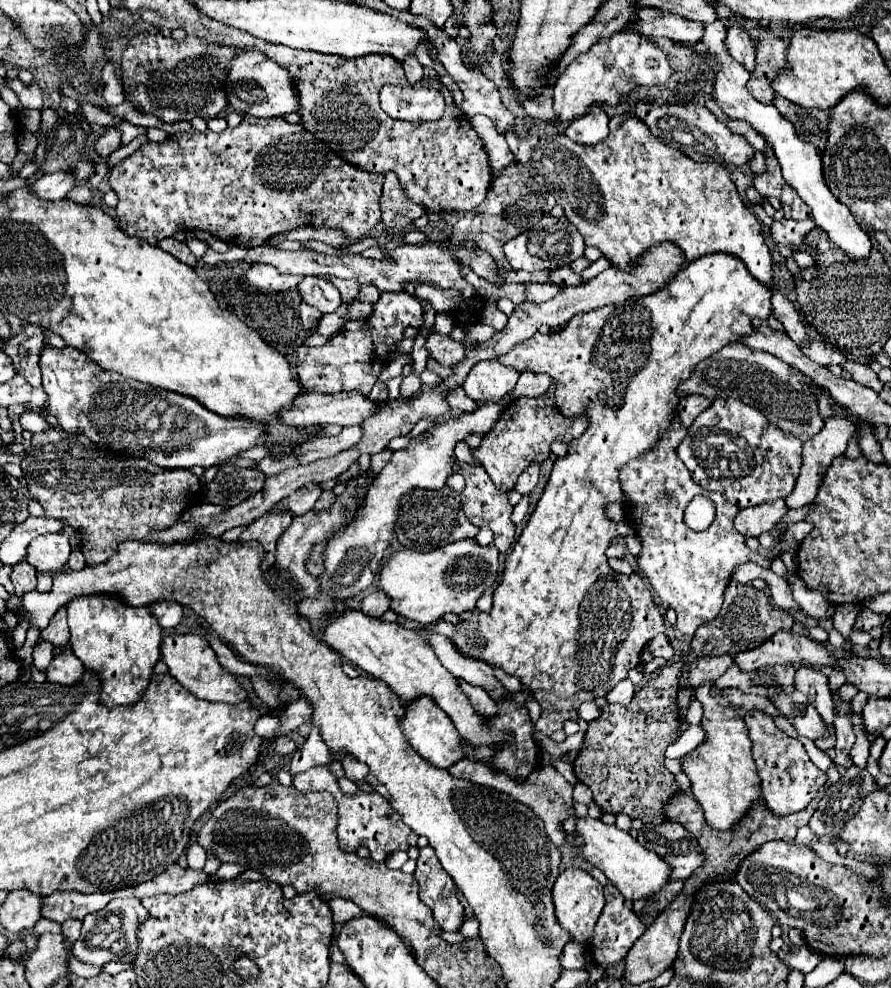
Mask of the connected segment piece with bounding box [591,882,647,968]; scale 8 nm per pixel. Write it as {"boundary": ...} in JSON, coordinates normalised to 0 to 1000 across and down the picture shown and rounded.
{"boundary":[[[686,893],[679,897],[679,911],[681,911],[681,915],[670,931],[668,945],[663,951],[666,974],[672,976],[675,980],[681,980],[681,978],[697,974],[701,970],[701,966],[706,964],[706,960],[713,955],[713,951],[726,941],[726,937],[719,933],[719,929],[710,923],[710,913],[704,911],[701,907],[697,907],[697,903]]]}

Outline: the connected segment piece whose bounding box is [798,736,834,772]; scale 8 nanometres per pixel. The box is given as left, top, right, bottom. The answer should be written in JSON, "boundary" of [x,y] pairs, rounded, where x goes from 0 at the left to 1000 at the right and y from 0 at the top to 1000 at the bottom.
{"boundary":[[[896,745],[896,749],[903,755],[906,763],[910,770],[923,780],[927,781],[928,778],[936,773],[935,769],[923,759],[920,759],[914,752],[901,745]]]}

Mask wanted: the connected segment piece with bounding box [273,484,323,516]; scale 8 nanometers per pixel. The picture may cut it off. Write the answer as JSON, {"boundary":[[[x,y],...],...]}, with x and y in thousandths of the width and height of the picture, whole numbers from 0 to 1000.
{"boundary":[[[342,490],[340,494],[336,494],[333,498],[329,498],[327,502],[322,502],[318,508],[313,508],[311,512],[306,512],[306,516],[315,516],[315,514],[324,514],[331,520],[342,520],[347,516],[351,516],[354,508],[360,502],[360,490]]]}

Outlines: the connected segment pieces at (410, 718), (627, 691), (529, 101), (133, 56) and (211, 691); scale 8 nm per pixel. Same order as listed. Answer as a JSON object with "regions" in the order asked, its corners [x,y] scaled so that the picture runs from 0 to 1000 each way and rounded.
{"regions":[[[[473,704],[455,713],[455,723],[450,725],[448,735],[457,745],[459,753],[464,755],[464,759],[468,759],[468,763],[475,765],[479,771],[484,771],[486,775],[502,779],[508,771],[520,767],[520,759],[515,757],[517,755],[515,741],[508,737],[508,731],[504,729],[504,725],[499,725],[499,721],[495,721],[495,717],[481,704]]],[[[706,686],[697,688],[697,690],[688,696],[688,700],[684,700],[684,702],[679,704],[679,709],[681,709],[684,713],[697,713],[697,715],[706,713],[708,706],[710,706],[710,692],[708,692]]],[[[603,95],[603,97],[594,97],[587,101],[587,111],[591,117],[600,119],[600,121],[623,121],[623,113],[621,113],[621,99],[614,95]]],[[[174,26],[165,28],[163,32],[154,34],[149,38],[149,45],[143,45],[138,51],[138,65],[136,65],[136,83],[140,99],[156,111],[158,115],[174,115],[181,123],[194,126],[203,121],[214,121],[219,117],[226,117],[228,121],[246,117],[250,111],[255,111],[257,101],[253,95],[253,81],[257,75],[257,67],[264,61],[264,57],[273,49],[266,47],[248,47],[248,45],[235,45],[228,38],[210,36],[208,40],[194,40],[185,38]]],[[[192,642],[181,652],[181,668],[190,674],[190,682],[217,704],[237,711],[266,711],[275,709],[277,700],[268,694],[266,686],[257,682],[246,670],[235,650],[219,642]]]]}

